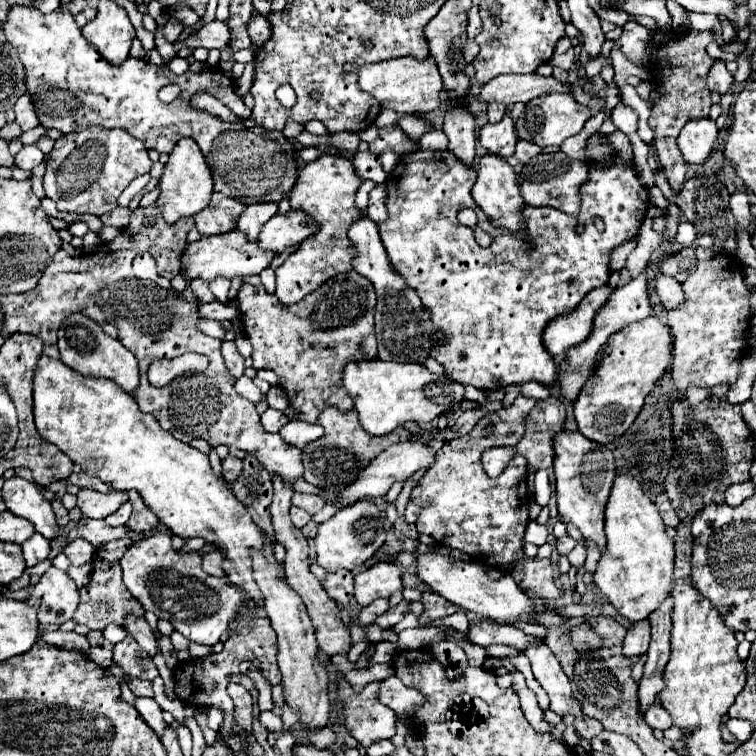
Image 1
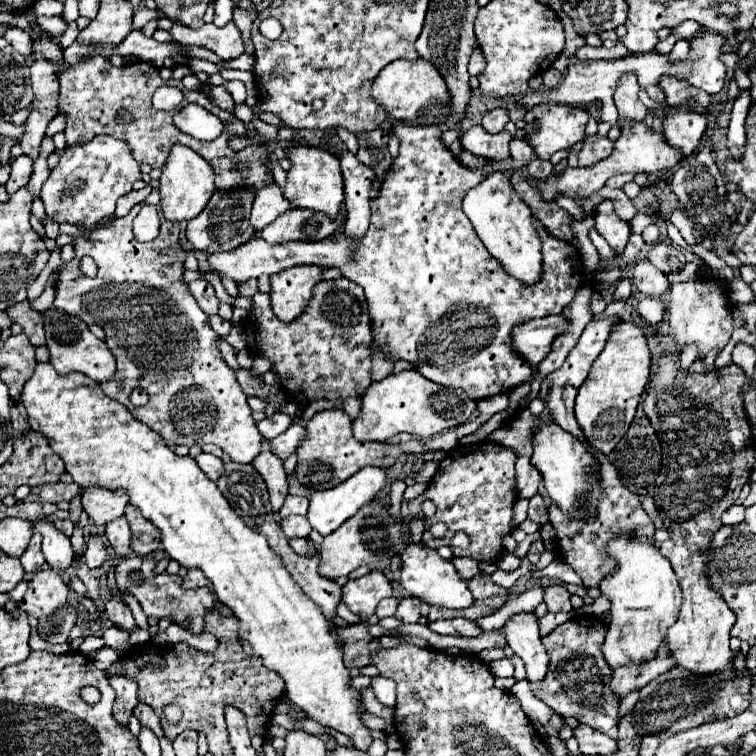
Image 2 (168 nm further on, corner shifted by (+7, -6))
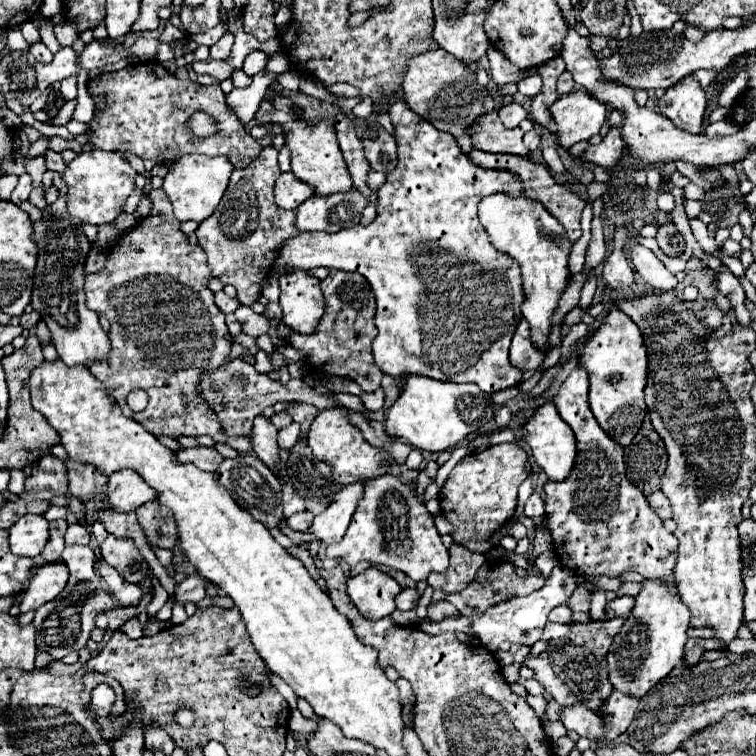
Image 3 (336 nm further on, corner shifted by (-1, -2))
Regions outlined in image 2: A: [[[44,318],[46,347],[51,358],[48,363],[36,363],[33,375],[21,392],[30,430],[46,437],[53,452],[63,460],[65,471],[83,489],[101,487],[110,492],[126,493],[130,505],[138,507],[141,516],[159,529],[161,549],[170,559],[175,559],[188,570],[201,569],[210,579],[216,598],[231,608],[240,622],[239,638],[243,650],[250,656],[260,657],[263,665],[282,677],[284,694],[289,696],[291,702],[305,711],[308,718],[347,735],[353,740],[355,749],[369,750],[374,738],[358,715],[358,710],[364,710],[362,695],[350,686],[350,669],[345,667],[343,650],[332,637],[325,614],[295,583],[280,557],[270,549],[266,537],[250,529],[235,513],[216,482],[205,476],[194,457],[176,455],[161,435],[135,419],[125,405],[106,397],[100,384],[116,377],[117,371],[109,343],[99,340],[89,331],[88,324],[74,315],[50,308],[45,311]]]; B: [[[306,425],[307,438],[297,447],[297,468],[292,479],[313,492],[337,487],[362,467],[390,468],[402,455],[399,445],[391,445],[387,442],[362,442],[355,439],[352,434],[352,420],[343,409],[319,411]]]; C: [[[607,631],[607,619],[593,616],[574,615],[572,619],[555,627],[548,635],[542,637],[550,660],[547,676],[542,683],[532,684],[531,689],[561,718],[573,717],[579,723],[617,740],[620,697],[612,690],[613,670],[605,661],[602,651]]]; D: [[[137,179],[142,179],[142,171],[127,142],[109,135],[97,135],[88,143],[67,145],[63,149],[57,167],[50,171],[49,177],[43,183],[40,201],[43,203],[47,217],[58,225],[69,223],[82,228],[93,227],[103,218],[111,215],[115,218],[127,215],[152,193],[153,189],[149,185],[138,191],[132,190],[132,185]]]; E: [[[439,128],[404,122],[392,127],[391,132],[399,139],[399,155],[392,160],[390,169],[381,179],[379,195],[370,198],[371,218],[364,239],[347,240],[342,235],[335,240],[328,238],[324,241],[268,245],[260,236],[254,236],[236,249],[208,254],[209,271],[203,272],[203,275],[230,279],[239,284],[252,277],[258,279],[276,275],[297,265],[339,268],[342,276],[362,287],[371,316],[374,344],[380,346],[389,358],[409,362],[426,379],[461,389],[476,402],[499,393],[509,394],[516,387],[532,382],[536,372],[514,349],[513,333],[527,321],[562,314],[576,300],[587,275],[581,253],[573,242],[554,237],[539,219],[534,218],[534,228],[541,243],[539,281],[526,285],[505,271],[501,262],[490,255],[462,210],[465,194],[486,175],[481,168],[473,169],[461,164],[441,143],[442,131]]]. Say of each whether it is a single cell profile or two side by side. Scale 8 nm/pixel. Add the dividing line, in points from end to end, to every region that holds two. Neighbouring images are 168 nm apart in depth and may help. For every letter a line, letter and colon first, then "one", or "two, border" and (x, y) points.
A: two, border (48, 363), (59, 374), (77, 371), (100, 383)
B: one
C: one
D: two, border (131, 190), (126, 192), (115, 203), (114, 215)
E: one

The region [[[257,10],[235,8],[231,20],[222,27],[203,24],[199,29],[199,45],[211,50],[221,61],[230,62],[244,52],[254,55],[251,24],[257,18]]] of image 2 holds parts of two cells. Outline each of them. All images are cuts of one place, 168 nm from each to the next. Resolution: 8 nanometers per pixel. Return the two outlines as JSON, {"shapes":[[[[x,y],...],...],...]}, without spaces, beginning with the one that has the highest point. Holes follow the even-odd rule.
{"shapes":[[[[235,8],[233,19],[235,21],[235,25],[239,32],[241,33],[241,37],[244,43],[244,52],[250,53],[254,55],[254,43],[251,39],[250,30],[251,24],[254,19],[257,18],[257,10],[253,8],[252,10],[245,10],[240,8]]],[[[232,18],[222,27],[203,24],[199,29],[199,45],[211,50],[221,61],[230,62],[244,53],[241,33]]]]}

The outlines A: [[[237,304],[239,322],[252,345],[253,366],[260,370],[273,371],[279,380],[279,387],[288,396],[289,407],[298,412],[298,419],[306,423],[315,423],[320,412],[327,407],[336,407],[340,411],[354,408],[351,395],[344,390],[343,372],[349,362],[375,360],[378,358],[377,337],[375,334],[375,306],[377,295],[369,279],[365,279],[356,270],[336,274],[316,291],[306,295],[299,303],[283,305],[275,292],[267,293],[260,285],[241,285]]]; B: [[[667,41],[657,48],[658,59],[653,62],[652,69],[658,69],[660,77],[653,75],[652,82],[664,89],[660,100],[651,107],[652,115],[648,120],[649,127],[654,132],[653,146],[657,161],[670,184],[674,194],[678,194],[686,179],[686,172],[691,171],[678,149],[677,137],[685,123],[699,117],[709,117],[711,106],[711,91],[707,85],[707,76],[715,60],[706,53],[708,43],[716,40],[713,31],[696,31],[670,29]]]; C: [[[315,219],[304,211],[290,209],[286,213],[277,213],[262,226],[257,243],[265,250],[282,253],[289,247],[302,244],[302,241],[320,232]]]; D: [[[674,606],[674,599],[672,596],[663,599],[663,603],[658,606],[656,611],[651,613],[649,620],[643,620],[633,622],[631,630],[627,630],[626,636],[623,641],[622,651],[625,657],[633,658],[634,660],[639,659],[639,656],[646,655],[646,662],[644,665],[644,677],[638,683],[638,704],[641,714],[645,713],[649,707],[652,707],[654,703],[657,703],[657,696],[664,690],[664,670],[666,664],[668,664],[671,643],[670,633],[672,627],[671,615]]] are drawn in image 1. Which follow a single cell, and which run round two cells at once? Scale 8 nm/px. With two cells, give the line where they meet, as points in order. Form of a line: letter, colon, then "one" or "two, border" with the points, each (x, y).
A: one
B: one
C: one
D: two, border (649, 620), (650, 639), (647, 654)

